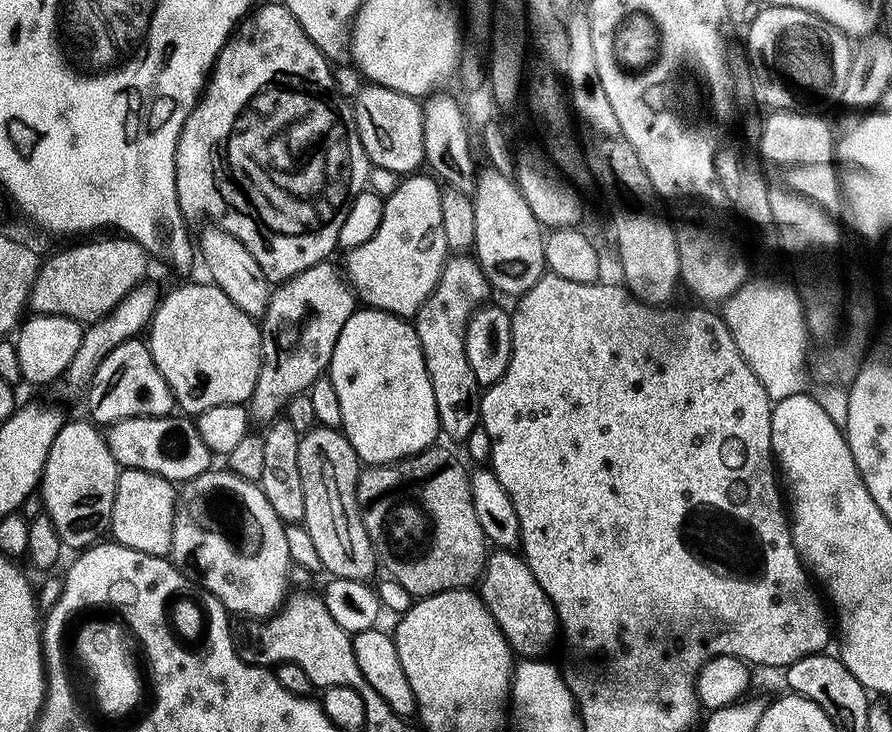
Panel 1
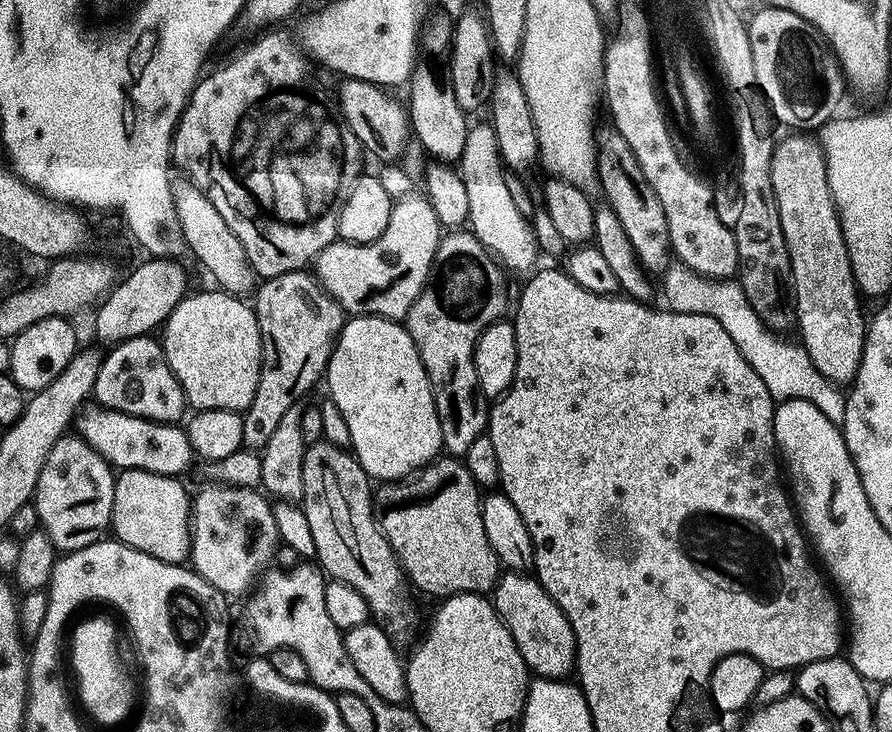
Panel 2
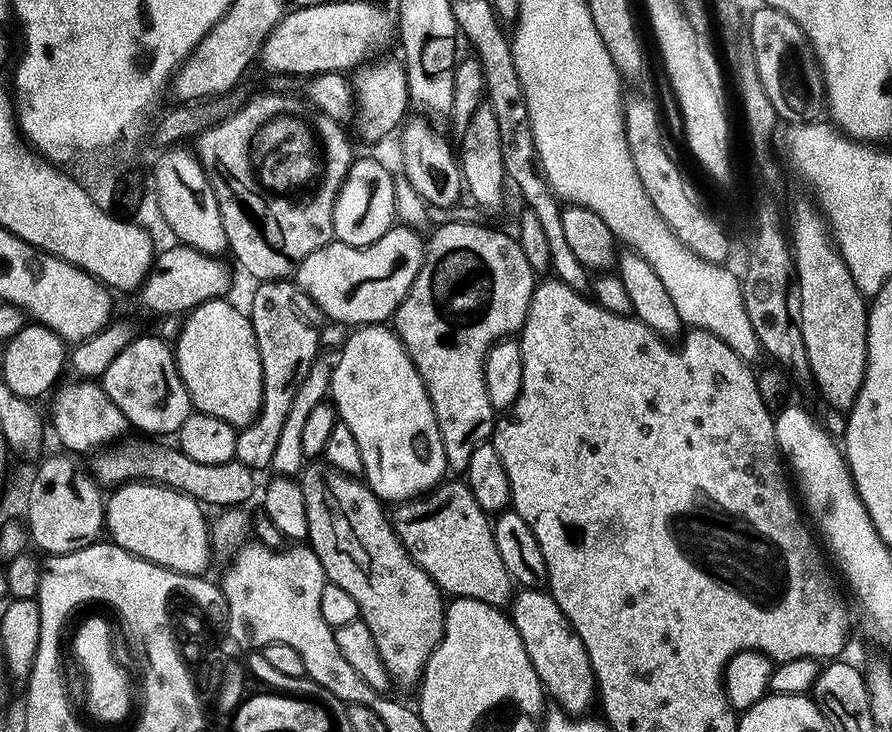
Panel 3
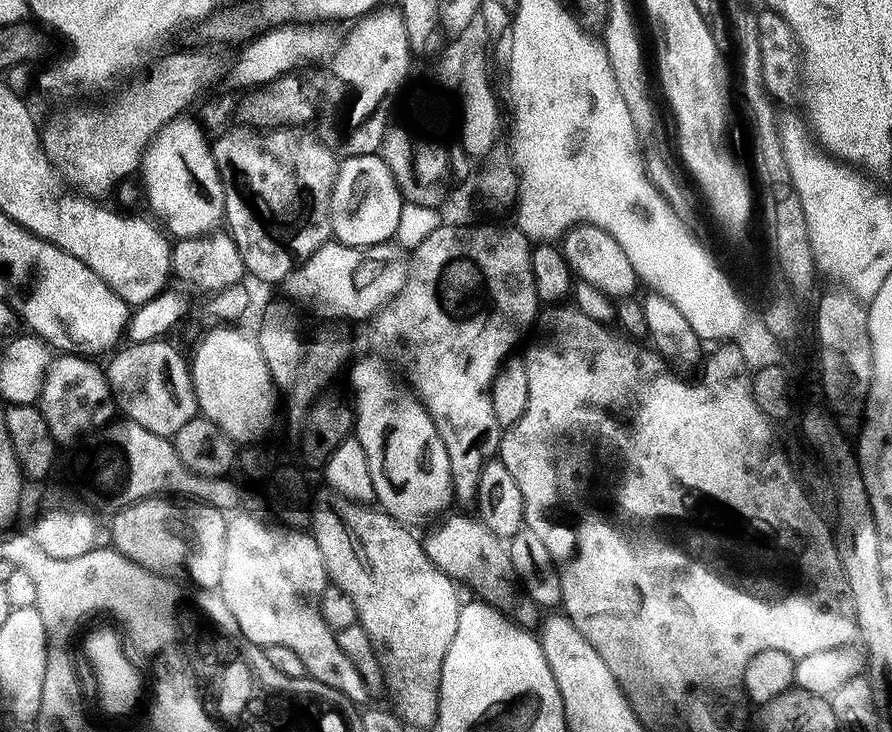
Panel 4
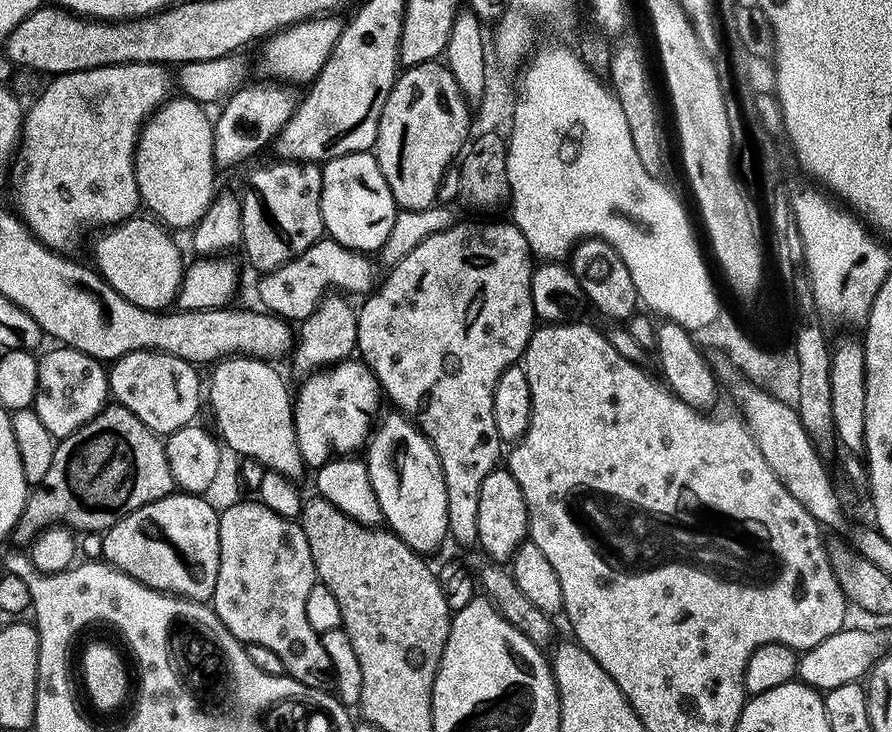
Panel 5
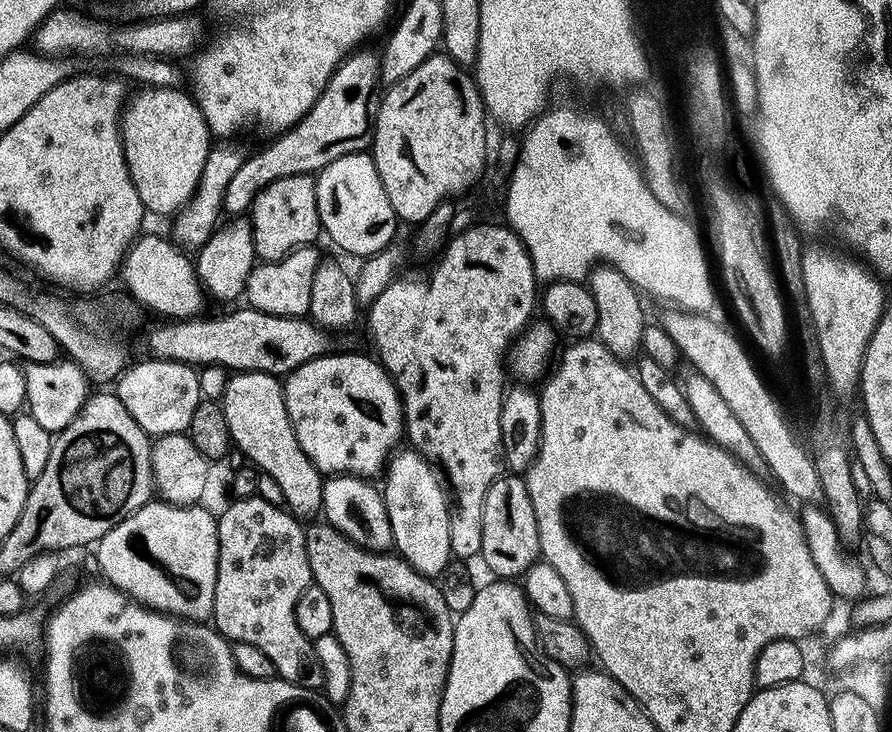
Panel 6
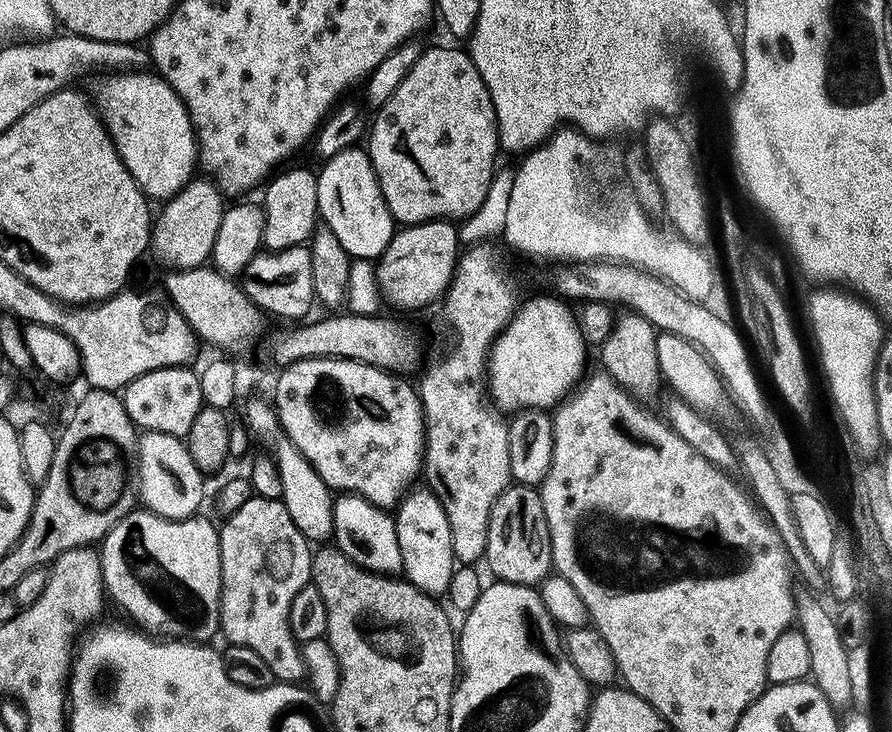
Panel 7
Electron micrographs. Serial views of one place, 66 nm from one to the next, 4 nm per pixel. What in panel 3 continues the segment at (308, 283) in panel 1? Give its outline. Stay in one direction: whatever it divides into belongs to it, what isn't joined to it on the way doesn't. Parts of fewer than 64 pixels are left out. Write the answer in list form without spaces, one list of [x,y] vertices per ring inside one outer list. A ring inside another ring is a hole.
[[[291,279],[265,280],[255,285],[256,293],[252,296],[252,312],[250,319],[254,338],[258,342],[258,354],[262,358],[262,406],[260,412],[247,426],[236,434],[236,454],[234,459],[242,462],[242,466],[253,470],[271,469],[274,449],[278,446],[278,437],[282,434],[282,426],[286,422],[286,414],[290,414],[290,402],[294,402],[294,394],[298,394],[298,386],[306,378],[310,366],[318,359],[316,351],[320,348],[320,307],[301,290],[299,284]]]

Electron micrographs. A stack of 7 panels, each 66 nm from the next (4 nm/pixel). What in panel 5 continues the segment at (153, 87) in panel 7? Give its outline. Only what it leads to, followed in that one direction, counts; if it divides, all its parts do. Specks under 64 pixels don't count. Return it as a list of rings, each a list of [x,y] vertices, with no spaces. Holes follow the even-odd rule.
[[[169,98],[148,117],[145,125],[140,130],[140,137],[136,140],[136,185],[140,191],[140,198],[145,209],[149,208],[151,215],[159,223],[169,229],[191,229],[199,224],[200,220],[208,213],[212,199],[218,191],[216,185],[216,172],[218,165],[212,149],[213,121],[208,121],[208,116],[203,107],[195,100],[187,98]]]

